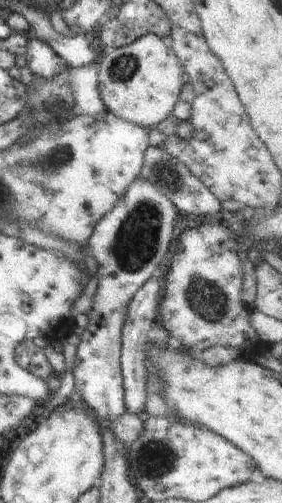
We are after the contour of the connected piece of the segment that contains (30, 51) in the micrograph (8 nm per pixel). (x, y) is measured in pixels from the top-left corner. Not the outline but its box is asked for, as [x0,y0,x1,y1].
[26,37,68,79]

